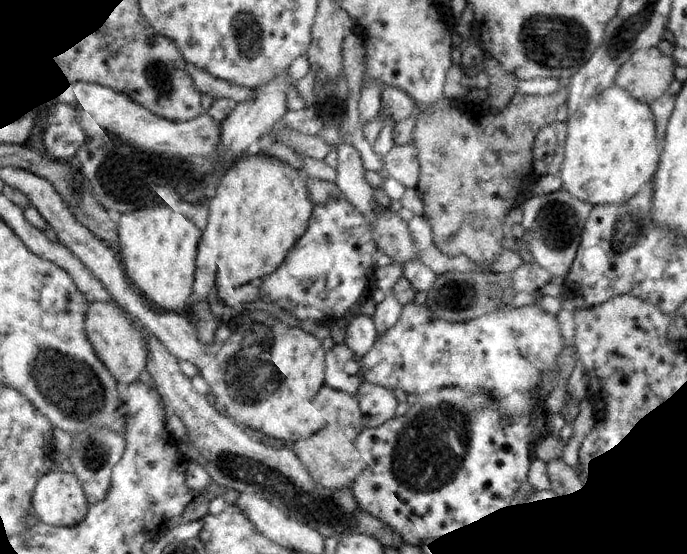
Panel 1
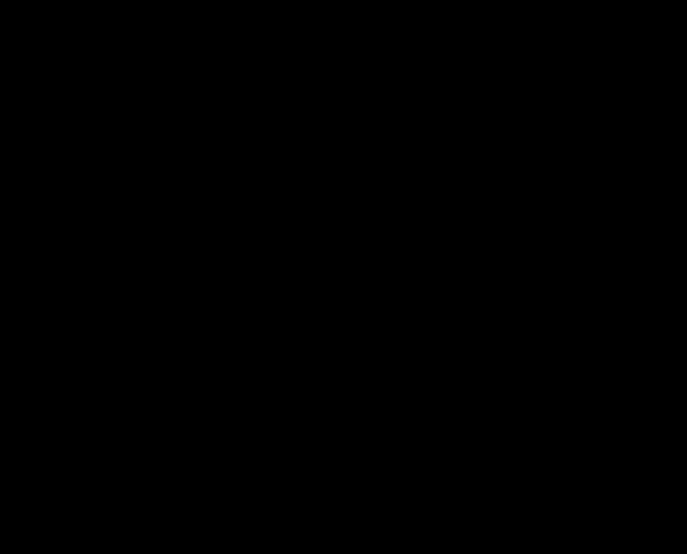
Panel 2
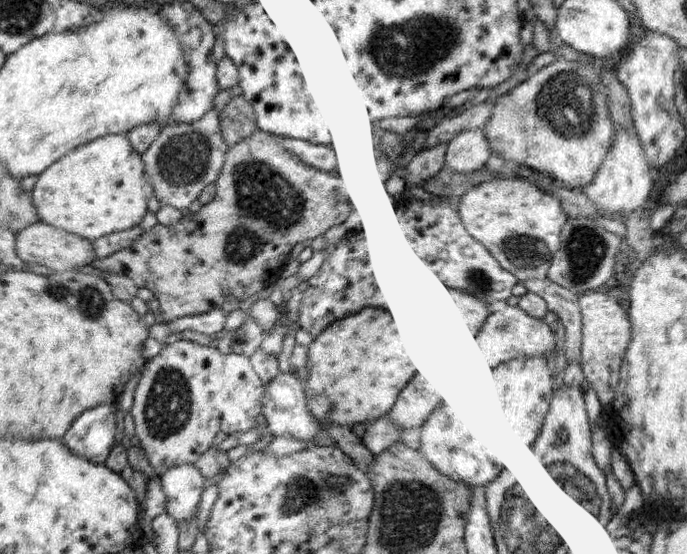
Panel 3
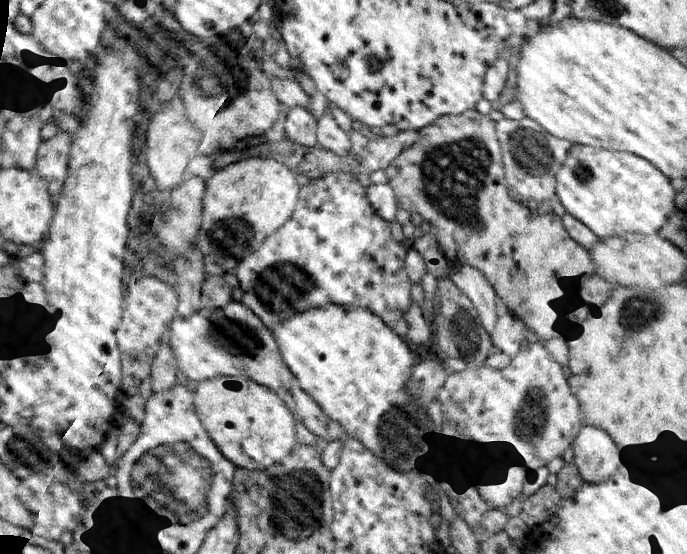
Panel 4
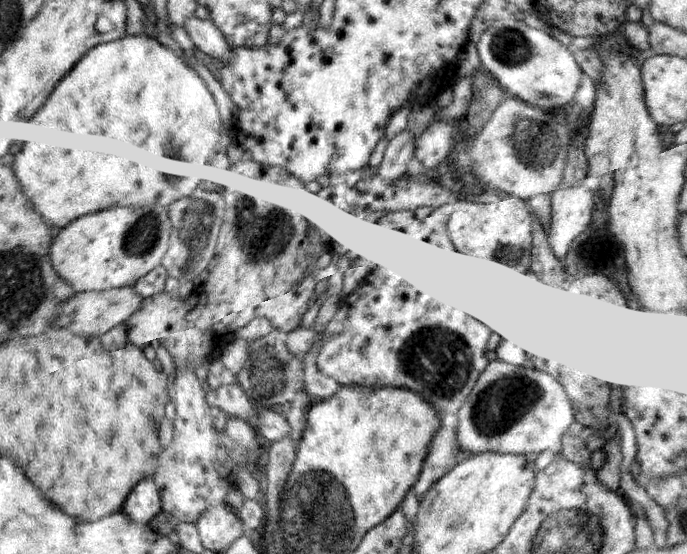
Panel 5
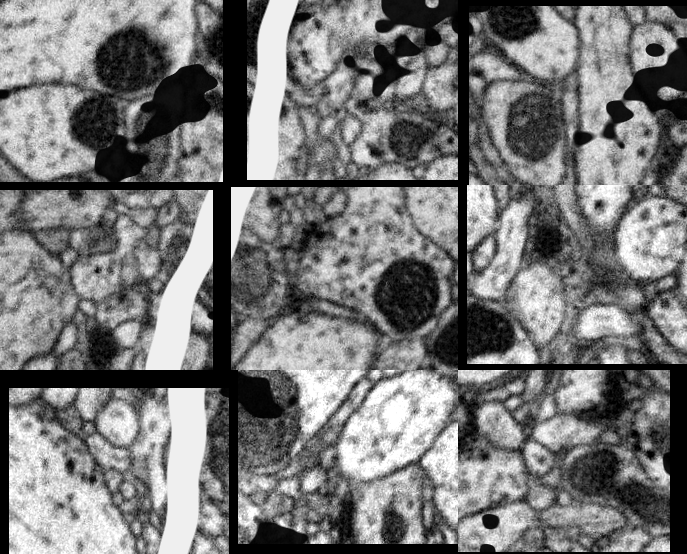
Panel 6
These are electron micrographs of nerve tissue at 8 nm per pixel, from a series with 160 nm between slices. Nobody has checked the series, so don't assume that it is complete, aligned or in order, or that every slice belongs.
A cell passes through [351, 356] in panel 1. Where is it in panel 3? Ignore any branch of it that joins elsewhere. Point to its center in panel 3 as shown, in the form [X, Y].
[469, 152]

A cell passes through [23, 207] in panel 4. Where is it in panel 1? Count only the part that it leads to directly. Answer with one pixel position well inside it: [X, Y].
[58, 500]

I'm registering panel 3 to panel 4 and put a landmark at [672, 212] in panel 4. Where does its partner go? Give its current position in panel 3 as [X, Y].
[42, 200]

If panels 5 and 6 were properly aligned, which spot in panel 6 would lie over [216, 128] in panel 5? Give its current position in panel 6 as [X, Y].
[170, 40]

